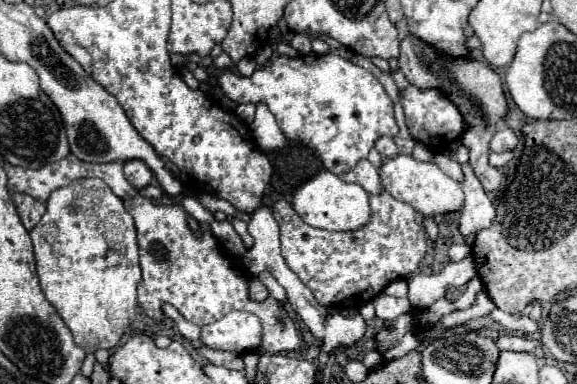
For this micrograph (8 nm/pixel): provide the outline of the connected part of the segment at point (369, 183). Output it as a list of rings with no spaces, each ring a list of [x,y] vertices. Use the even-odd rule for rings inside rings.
[[[360,160],[352,170],[342,174],[344,182],[356,182],[360,184],[368,194],[378,194],[382,190],[378,168],[372,166],[368,160]]]

